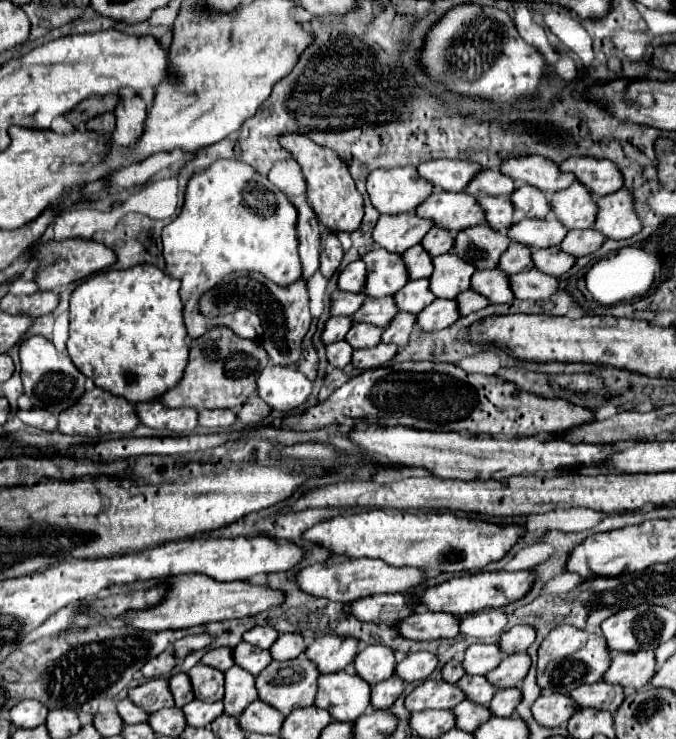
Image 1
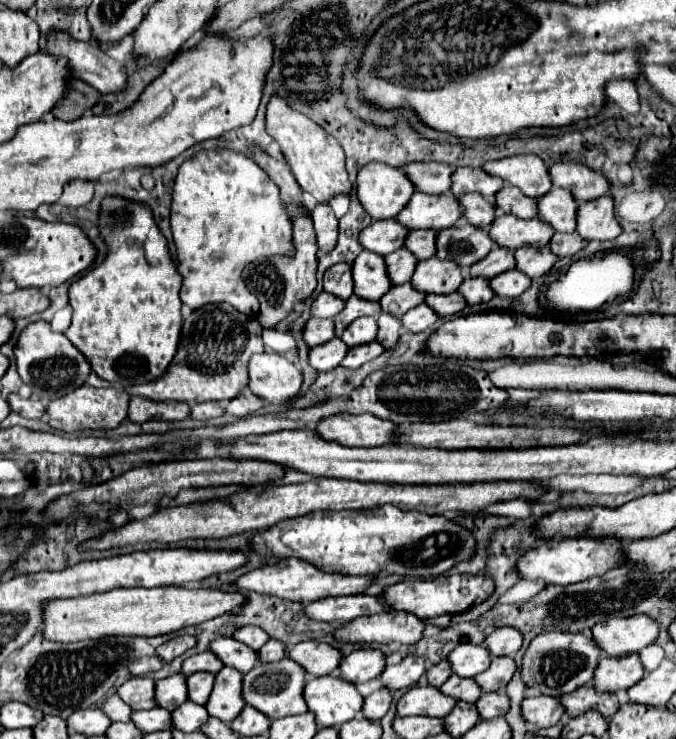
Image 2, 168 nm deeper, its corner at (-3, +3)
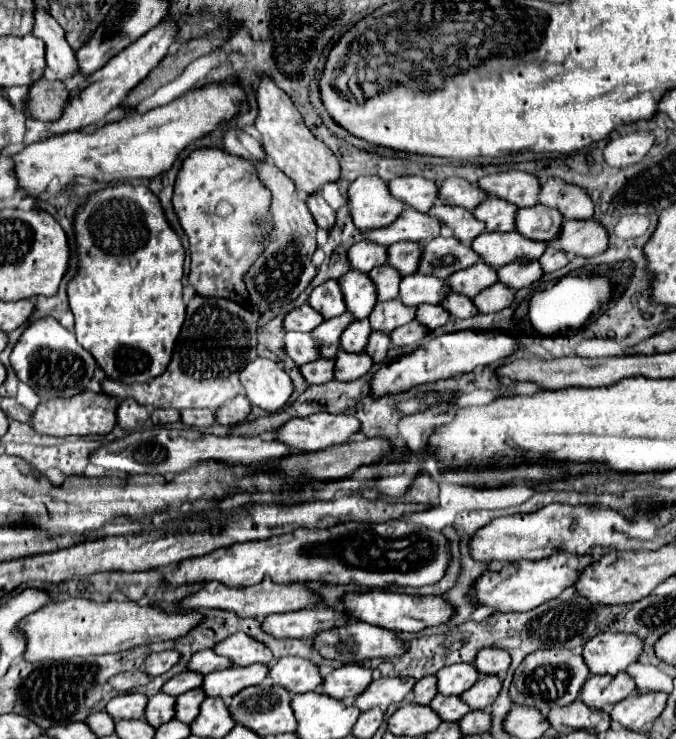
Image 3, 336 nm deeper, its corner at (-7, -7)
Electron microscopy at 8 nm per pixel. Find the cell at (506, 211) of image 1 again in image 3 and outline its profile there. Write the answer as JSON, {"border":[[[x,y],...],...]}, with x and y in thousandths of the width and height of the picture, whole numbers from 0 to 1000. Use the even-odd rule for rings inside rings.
{"border":[[[645,276],[636,281],[633,290],[654,298],[657,306],[666,306],[672,311],[672,319],[686,330],[698,330],[698,325],[719,311],[719,306],[710,298],[704,298],[704,292],[695,284],[680,279]]]}

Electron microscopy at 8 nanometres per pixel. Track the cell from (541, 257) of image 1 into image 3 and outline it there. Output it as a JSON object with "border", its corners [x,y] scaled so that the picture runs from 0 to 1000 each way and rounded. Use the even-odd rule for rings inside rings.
{"border":[[[793,352],[790,355],[757,355],[757,357],[737,363],[737,379],[763,392],[787,387],[790,382],[802,376],[802,371],[805,365]]]}

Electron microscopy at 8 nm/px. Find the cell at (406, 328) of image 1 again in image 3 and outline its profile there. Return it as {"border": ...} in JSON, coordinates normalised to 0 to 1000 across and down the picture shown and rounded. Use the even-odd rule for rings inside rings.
{"border":[[[550,449],[544,471],[541,471],[541,476],[550,482],[550,487],[556,487],[556,493],[562,493],[571,484],[574,474],[577,474],[577,455],[571,449]]]}

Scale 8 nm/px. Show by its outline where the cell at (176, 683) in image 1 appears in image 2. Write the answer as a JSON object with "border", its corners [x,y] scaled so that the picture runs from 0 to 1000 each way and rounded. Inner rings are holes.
{"border":[[[254,912],[231,923],[231,953],[237,958],[254,963],[260,961],[260,955],[272,953],[275,947],[278,947],[278,934],[272,912]]]}

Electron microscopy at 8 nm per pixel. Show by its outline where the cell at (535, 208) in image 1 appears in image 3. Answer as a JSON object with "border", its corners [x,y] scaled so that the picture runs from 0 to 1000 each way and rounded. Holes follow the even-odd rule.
{"border":[[[734,265],[719,268],[710,279],[704,279],[701,292],[719,303],[719,311],[763,311],[763,276],[754,276],[751,271],[740,271]]]}

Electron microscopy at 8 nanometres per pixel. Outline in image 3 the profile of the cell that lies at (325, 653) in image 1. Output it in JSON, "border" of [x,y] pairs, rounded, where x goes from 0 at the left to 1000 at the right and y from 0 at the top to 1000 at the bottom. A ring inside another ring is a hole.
{"border":[[[444,888],[414,890],[399,904],[399,915],[411,928],[426,931],[432,939],[462,936],[476,928],[476,915],[470,909],[470,901]]]}

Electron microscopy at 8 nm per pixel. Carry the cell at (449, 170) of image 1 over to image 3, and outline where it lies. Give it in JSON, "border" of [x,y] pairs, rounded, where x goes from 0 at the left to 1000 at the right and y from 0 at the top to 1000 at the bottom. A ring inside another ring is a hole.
{"border":[[[592,238],[577,249],[580,265],[592,268],[598,276],[633,287],[648,265],[648,249],[642,244],[630,244],[624,238]]]}

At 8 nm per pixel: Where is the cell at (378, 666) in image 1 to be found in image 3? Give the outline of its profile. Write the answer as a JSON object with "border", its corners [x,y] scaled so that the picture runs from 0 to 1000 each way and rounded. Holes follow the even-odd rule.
{"border":[[[509,899],[479,915],[476,931],[485,942],[521,953],[550,923],[550,904],[533,899]]]}

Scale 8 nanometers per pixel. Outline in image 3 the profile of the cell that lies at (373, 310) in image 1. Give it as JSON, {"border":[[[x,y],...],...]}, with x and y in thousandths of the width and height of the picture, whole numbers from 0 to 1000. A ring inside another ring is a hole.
{"border":[[[509,422],[506,428],[497,428],[491,433],[479,433],[479,438],[473,438],[473,444],[462,447],[462,455],[467,460],[476,460],[476,474],[473,482],[479,484],[494,484],[503,474],[503,455],[509,449],[509,444],[515,444],[515,438],[521,438],[527,430],[521,428],[521,422]]]}

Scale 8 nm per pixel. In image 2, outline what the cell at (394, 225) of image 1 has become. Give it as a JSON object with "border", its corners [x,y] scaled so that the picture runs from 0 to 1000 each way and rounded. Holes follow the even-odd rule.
{"border":[[[580,295],[577,298],[556,298],[533,314],[530,327],[538,338],[571,346],[571,344],[598,333],[601,317],[604,317],[604,309],[592,306]]]}

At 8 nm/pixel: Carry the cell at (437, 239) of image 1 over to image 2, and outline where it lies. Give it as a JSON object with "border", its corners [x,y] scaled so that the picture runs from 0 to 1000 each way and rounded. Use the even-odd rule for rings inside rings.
{"border":[[[607,311],[598,325],[598,336],[604,336],[618,352],[639,349],[645,341],[645,314],[642,311]]]}

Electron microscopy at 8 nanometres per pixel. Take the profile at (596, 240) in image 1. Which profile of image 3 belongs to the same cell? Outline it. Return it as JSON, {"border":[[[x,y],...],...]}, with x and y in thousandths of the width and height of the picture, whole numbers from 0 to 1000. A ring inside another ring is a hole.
{"border":[[[808,336],[808,341],[805,341],[805,346],[799,349],[799,357],[802,357],[802,363],[805,363],[805,368],[820,368],[820,365],[828,365],[828,363],[834,363],[837,357],[843,355],[843,349],[840,349],[840,344],[834,341],[834,338],[828,338],[828,336]]]}

